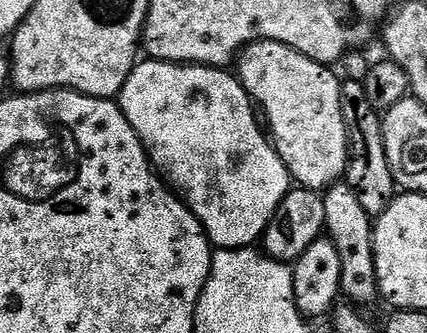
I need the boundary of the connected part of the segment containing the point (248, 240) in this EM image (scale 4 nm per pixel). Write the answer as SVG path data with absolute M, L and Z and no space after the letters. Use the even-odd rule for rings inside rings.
M136 62L118 93L117 102L125 121L133 125L133 133L137 133L147 150L147 158L151 160L154 170L174 188L197 217L212 248L255 247L267 232L275 210L287 192L292 190L293 180L261 123L259 128L255 120L257 111L250 95L227 69L196 67L186 63L146 62Z

